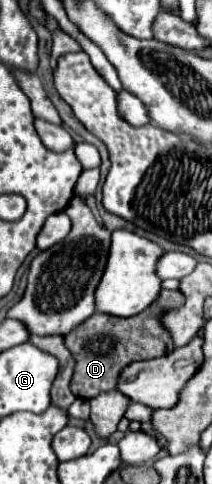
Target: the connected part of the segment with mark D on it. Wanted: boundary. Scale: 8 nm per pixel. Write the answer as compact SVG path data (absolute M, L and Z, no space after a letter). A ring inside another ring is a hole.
M161 290L157 296L157 302L149 306L149 310L143 310L141 314L133 318L123 318L123 334L121 334L121 318L111 318L109 314L95 312L91 318L87 318L83 324L73 328L65 336L65 346L75 358L75 372L71 378L71 392L77 398L89 400L95 398L101 392L115 390L119 372L135 360L151 360L165 356L173 350L173 342L169 334L161 326L161 314L167 308L177 308L185 302L183 294L179 290ZM97 332L99 332L99 344L97 344Z

